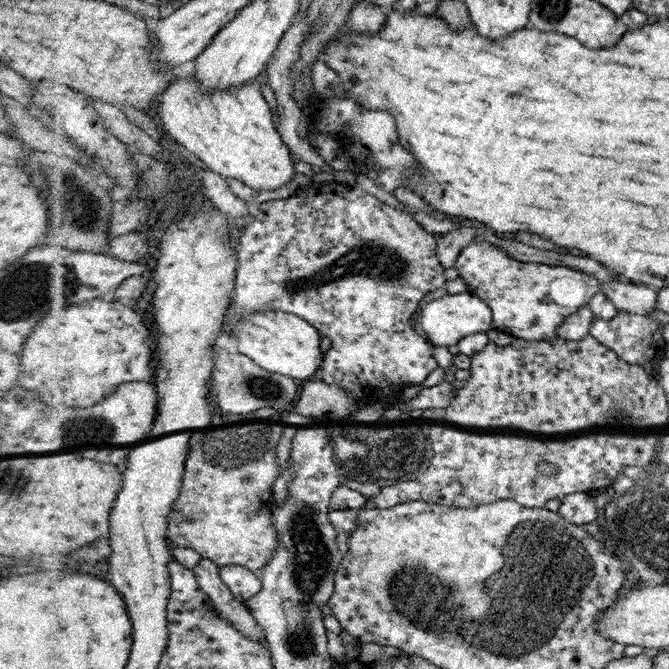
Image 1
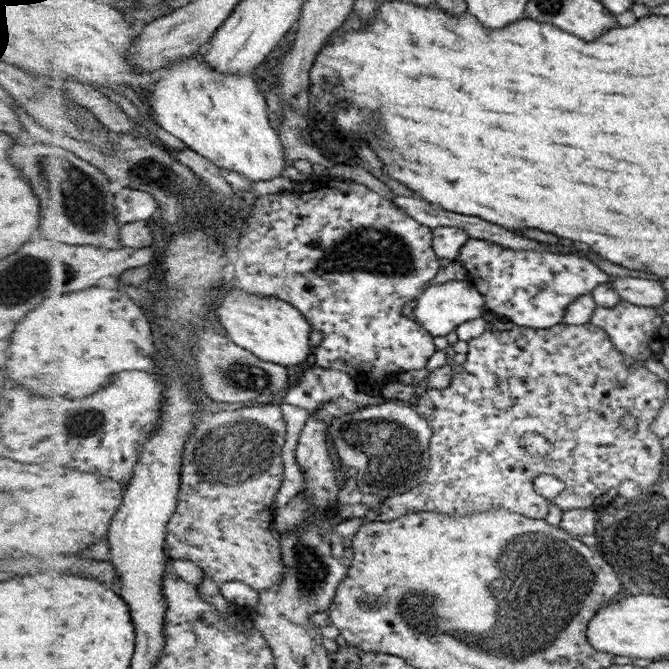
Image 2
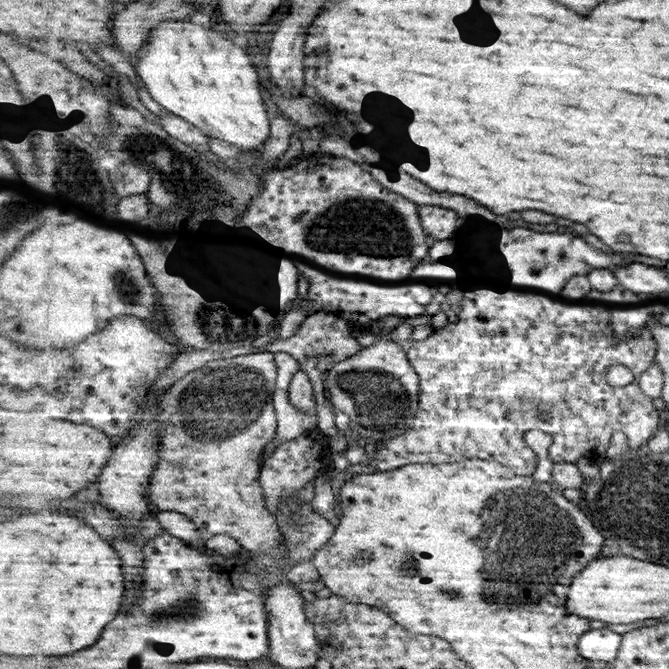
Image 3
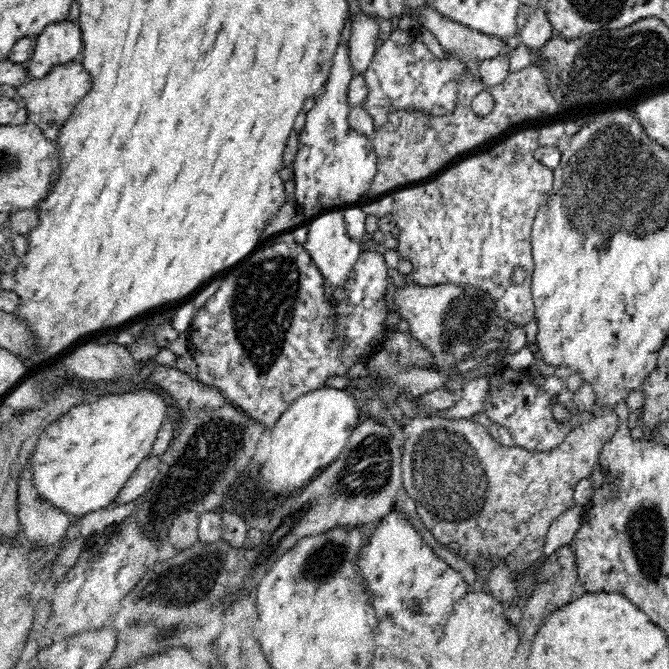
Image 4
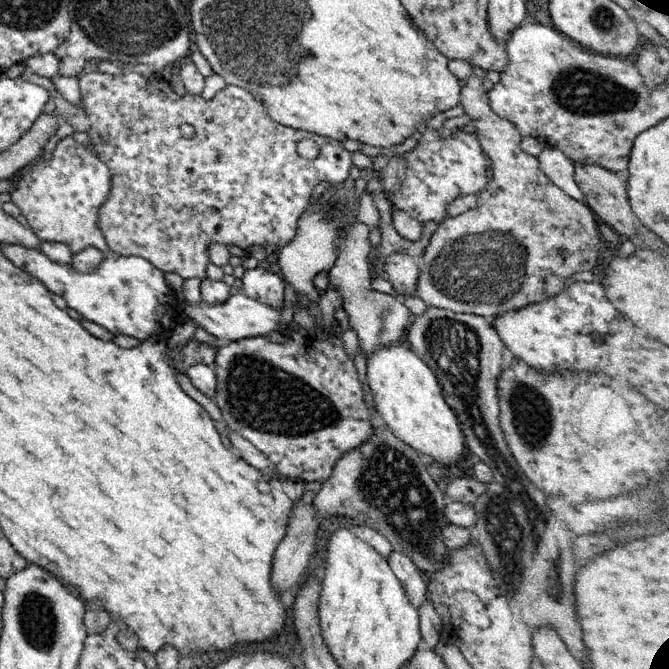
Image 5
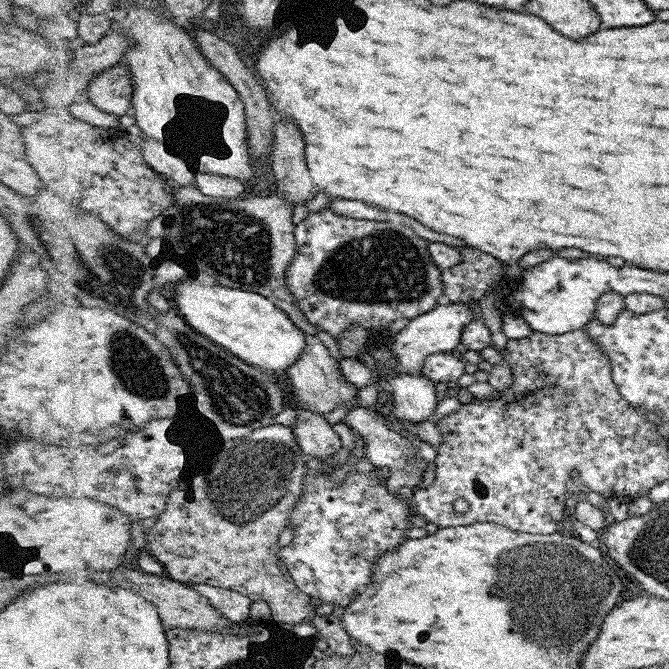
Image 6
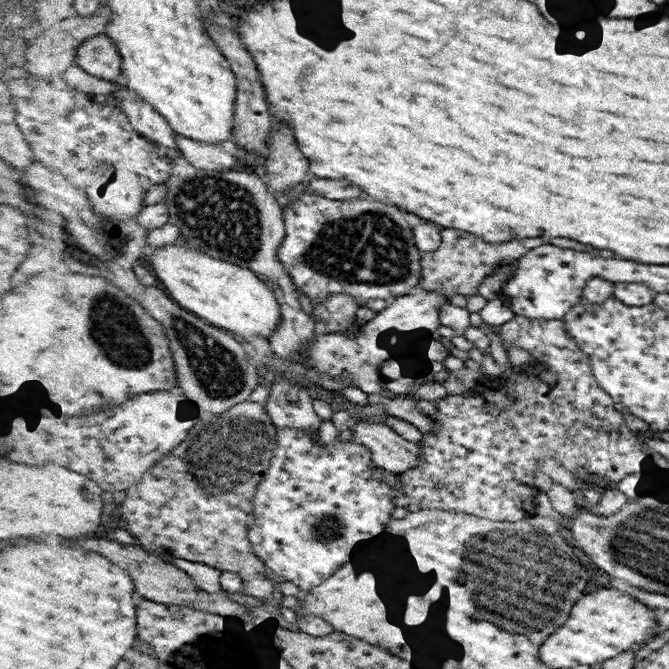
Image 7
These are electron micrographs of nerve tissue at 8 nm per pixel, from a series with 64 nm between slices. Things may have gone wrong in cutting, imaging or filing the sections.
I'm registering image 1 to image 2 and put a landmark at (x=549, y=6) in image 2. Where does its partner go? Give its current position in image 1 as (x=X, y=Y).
(x=549, y=9)

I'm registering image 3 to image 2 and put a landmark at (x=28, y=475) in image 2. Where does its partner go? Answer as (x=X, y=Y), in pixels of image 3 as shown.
(x=18, y=425)

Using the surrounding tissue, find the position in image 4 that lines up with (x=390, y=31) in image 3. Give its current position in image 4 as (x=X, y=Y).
(x=89, y=280)

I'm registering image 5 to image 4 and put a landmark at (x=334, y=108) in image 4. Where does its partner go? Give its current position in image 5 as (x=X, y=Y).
(x=73, y=280)

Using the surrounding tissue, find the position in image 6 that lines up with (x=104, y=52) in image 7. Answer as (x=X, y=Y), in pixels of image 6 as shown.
(x=109, y=83)

